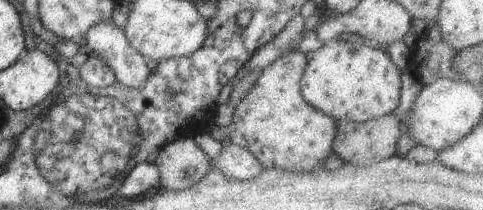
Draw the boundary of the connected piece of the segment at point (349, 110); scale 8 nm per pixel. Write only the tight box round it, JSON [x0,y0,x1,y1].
[300,39,402,122]

